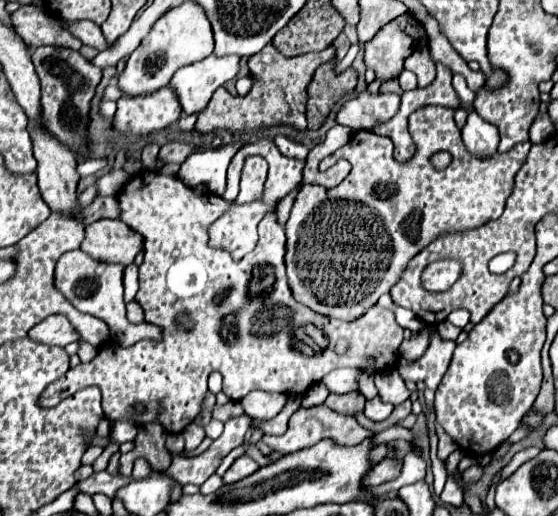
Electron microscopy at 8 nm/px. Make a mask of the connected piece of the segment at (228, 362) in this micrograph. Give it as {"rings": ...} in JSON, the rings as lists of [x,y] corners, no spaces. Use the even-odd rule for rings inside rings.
{"rings":[[[140,171],[130,177],[130,181],[122,187],[116,195],[120,203],[120,221],[124,221],[130,229],[144,235],[144,263],[140,265],[140,289],[136,293],[136,301],[144,309],[146,321],[158,325],[164,331],[162,341],[142,339],[136,345],[124,349],[114,341],[100,347],[98,355],[90,363],[80,363],[72,367],[64,377],[56,383],[50,383],[40,399],[38,405],[48,409],[56,407],[62,399],[70,397],[72,393],[98,385],[102,391],[102,407],[104,415],[112,421],[124,419],[130,415],[134,407],[144,407],[142,415],[136,417],[138,425],[146,423],[160,423],[168,433],[182,433],[200,413],[202,402],[207,391],[207,380],[212,371],[220,371],[224,375],[222,391],[228,399],[240,401],[254,389],[260,391],[278,391],[284,395],[304,395],[312,385],[322,381],[332,369],[338,367],[364,367],[368,359],[382,359],[376,361],[380,369],[394,369],[398,347],[402,343],[402,329],[394,321],[394,313],[390,309],[380,307],[378,303],[372,305],[360,319],[342,321],[324,315],[316,315],[302,303],[292,297],[286,279],[284,267],[284,253],[286,253],[286,235],[284,227],[276,223],[276,213],[268,213],[260,223],[260,241],[252,253],[234,261],[230,253],[212,249],[208,245],[208,227],[216,221],[226,209],[228,203],[218,195],[206,191],[196,193],[186,187],[178,177],[160,175],[156,171]],[[230,317],[234,317],[236,335],[228,333]],[[340,337],[350,341],[350,349],[346,355],[336,355],[334,345]]]}

